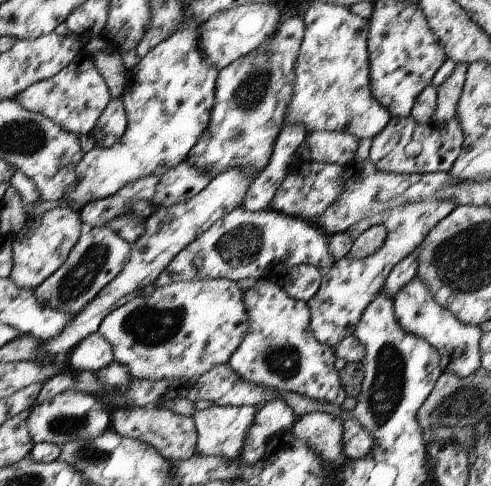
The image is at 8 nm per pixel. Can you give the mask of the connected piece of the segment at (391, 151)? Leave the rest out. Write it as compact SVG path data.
M458 62L454 67L450 78L443 82L437 89L437 107L431 119L424 124L417 123L411 116L405 119L395 119L392 117L386 126L372 139L372 145L369 152L369 158L373 160L375 167L378 170L389 173L435 173L448 172L453 162L460 154L460 149L463 141L462 129L459 127L456 118L456 107L459 96L463 91L465 83L465 74L468 65L466 63Z

